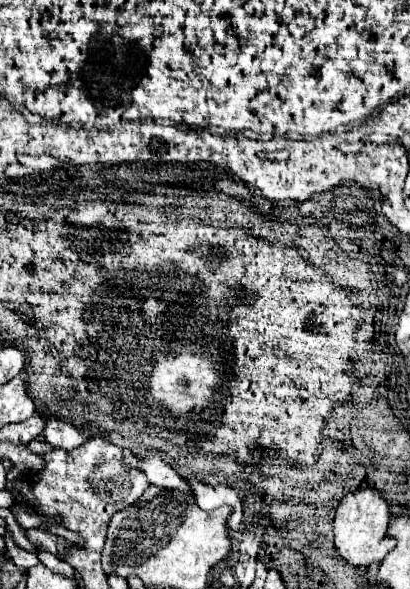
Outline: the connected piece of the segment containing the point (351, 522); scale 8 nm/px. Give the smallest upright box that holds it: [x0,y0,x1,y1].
[334,487,394,567]

